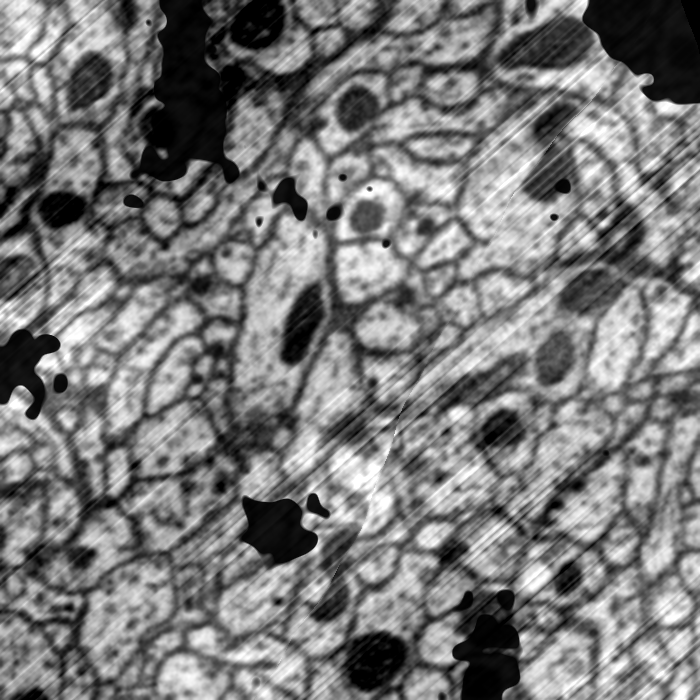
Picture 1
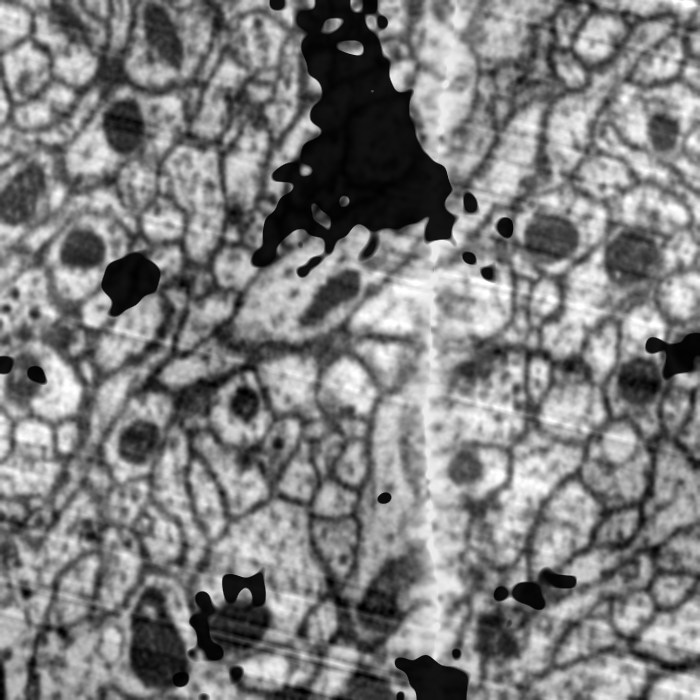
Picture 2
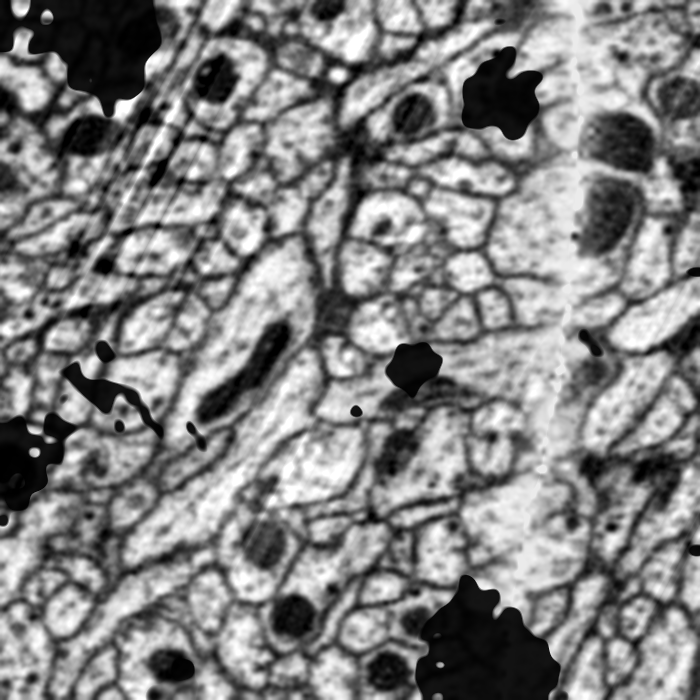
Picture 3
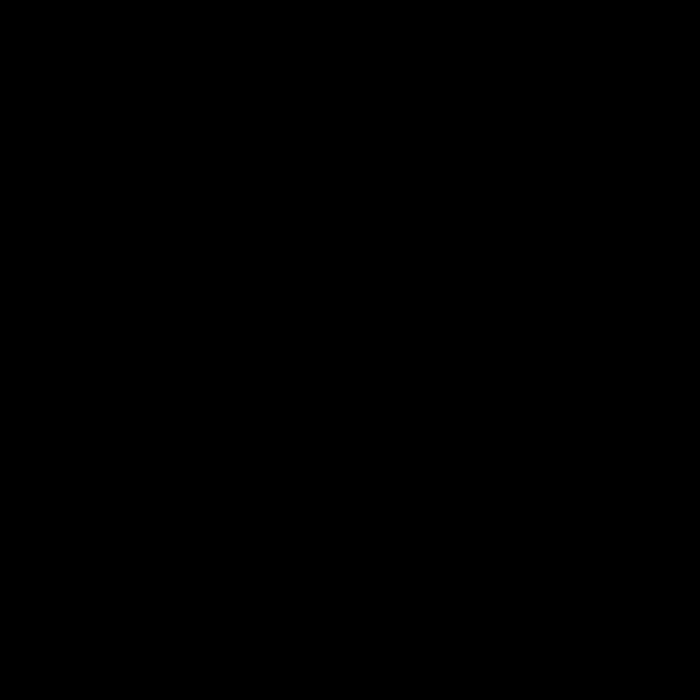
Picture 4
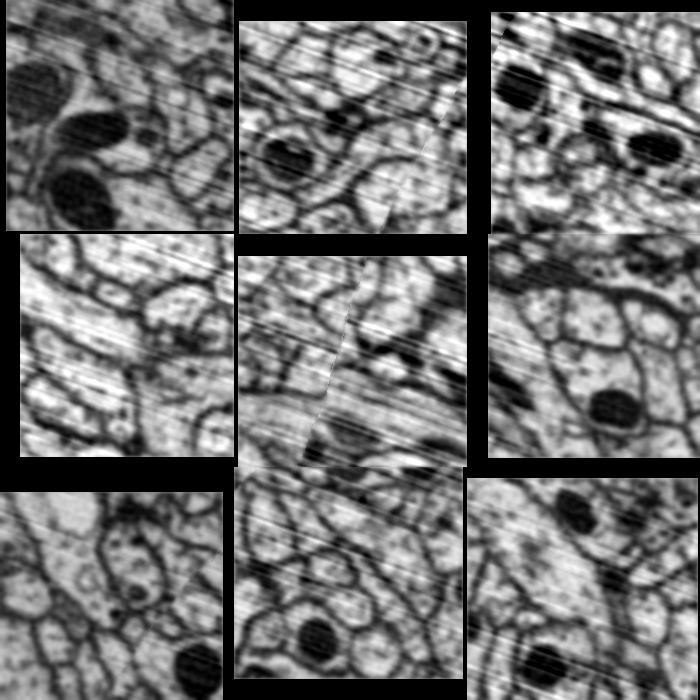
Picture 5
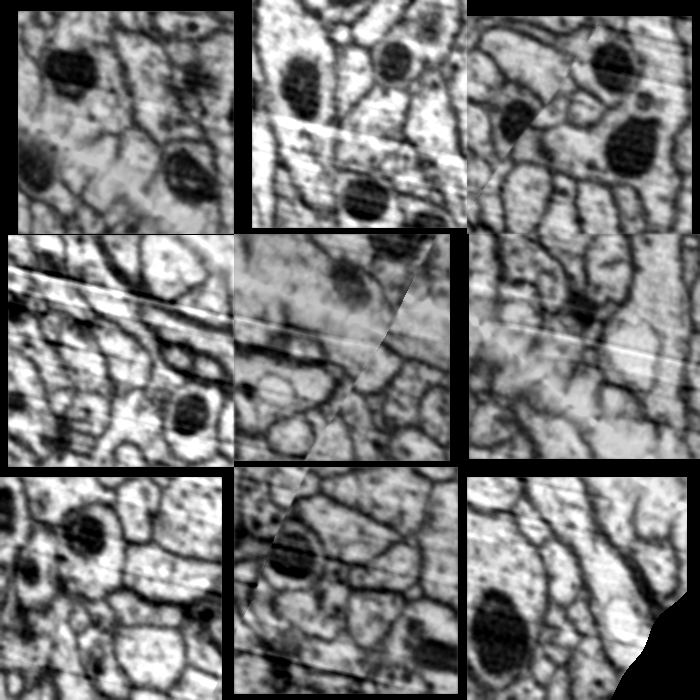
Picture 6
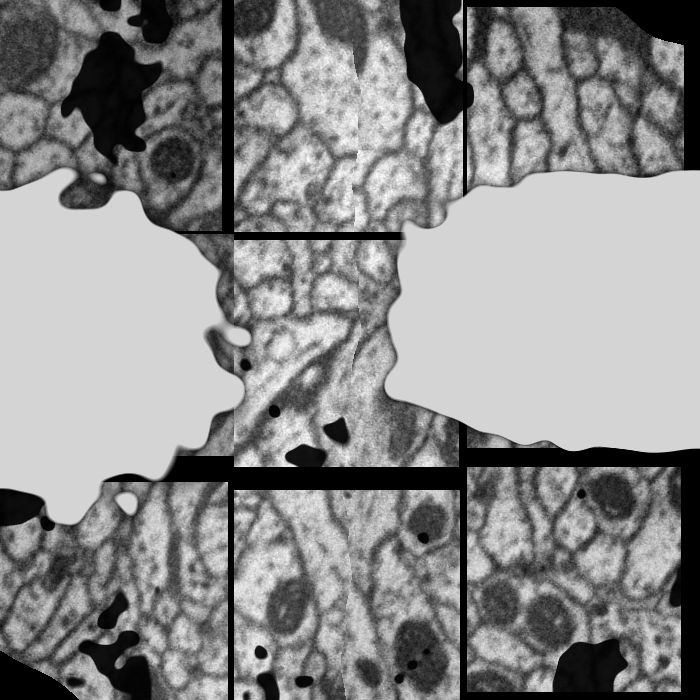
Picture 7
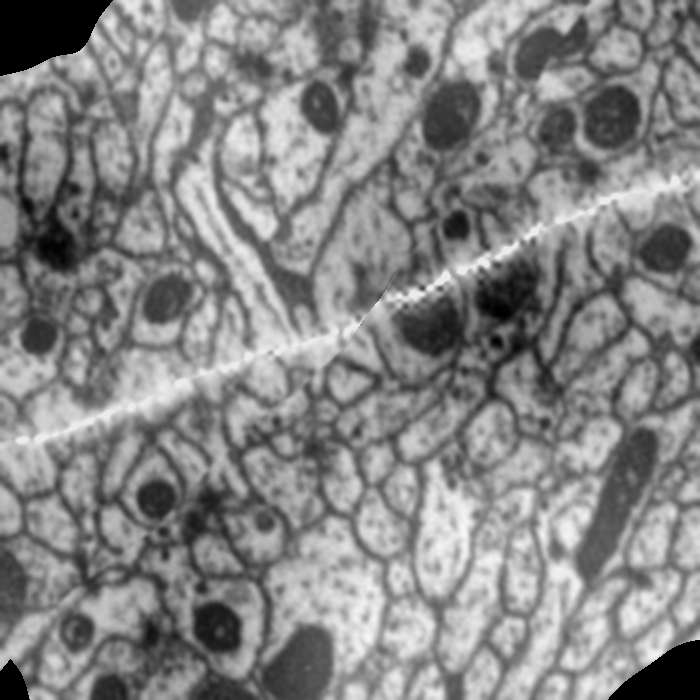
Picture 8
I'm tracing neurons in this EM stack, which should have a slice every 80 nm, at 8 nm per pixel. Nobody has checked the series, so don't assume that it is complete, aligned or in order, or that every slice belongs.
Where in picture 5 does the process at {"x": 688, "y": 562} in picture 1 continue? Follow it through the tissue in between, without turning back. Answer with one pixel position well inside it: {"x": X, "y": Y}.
{"x": 67, "y": 680}

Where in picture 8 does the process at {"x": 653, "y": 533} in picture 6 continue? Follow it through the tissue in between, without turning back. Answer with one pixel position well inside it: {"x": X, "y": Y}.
{"x": 507, "y": 635}

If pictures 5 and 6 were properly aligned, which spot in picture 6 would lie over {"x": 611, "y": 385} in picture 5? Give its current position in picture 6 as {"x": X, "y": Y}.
{"x": 177, "y": 206}

